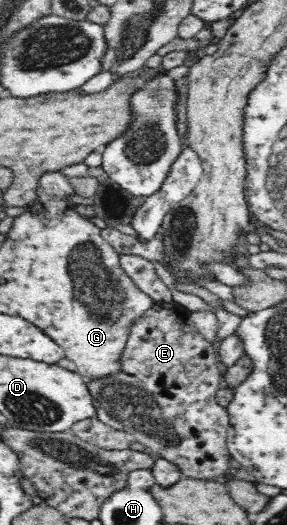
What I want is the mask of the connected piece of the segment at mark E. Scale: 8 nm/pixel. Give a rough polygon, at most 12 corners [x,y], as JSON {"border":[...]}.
{"border":[[180,303],[132,324],[100,422],[183,477],[228,469],[216,347]]}

